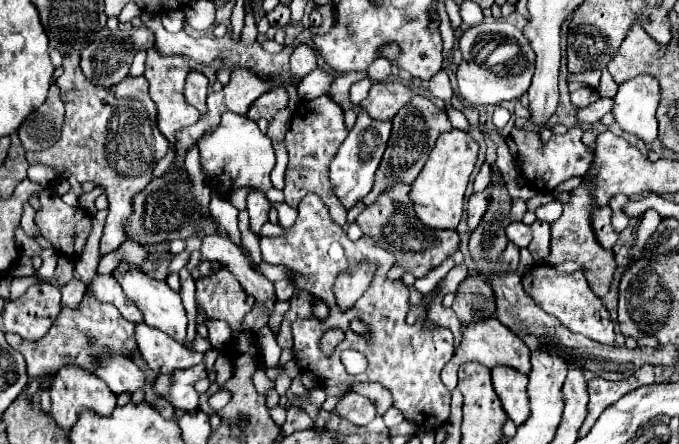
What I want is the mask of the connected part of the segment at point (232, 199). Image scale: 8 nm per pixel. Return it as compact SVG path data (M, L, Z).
M239 188L238 190L234 190L232 194L227 196L227 200L239 211L244 210L244 206L246 205L246 196L248 192L251 192L253 188Z

